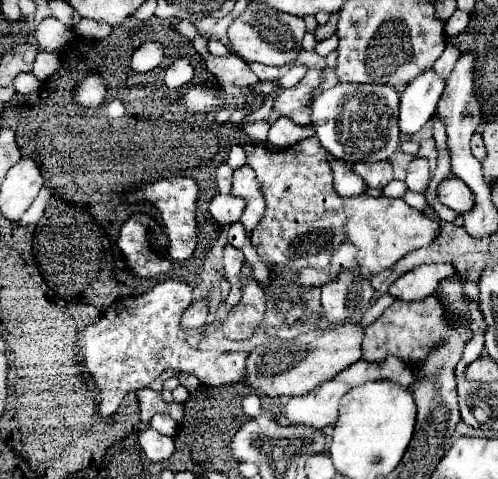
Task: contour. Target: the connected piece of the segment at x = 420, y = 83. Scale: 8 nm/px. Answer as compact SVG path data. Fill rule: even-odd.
M432 69L414 77L400 99L400 131L402 135L418 133L424 123L434 115L436 103L444 91L446 81Z

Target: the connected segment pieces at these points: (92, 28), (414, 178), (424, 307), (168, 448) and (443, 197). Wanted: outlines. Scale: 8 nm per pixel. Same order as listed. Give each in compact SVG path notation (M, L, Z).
M82 19L76 23L78 31L82 33L82 37L86 39L104 39L110 35L112 27L108 23L102 23L102 21L88 21L88 19Z
M414 157L408 165L408 175L406 175L406 185L408 189L416 191L416 193L424 193L424 187L430 181L430 171L428 161L424 157Z
M434 295L422 299L422 301L394 301L372 325L366 327L366 337L362 343L364 359L376 361L384 359L388 355L396 355L402 361L406 361L408 367L418 367L418 363L438 347L438 341L450 333L446 327L442 305Z
M148 427L138 433L138 443L150 461L164 461L174 453L174 439Z
M450 177L438 185L438 199L458 213L470 211L474 205L472 191L462 181L458 181L458 177Z

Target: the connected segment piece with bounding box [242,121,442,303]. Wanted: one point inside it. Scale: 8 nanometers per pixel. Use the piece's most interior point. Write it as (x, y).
(308, 234)

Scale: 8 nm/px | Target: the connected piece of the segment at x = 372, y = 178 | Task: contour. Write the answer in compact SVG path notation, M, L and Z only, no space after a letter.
M388 161L356 163L354 173L358 173L370 187L384 187L388 181L392 181L392 165Z

